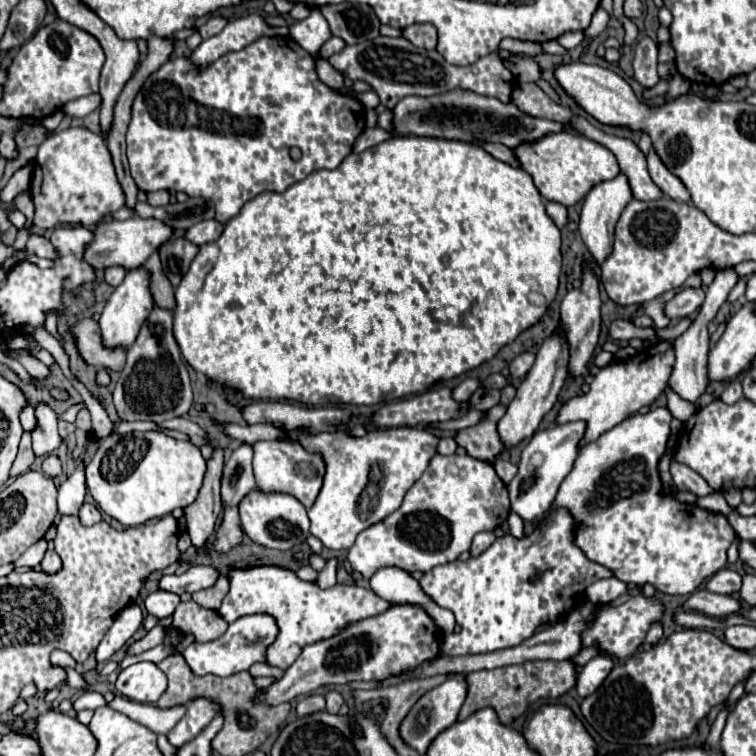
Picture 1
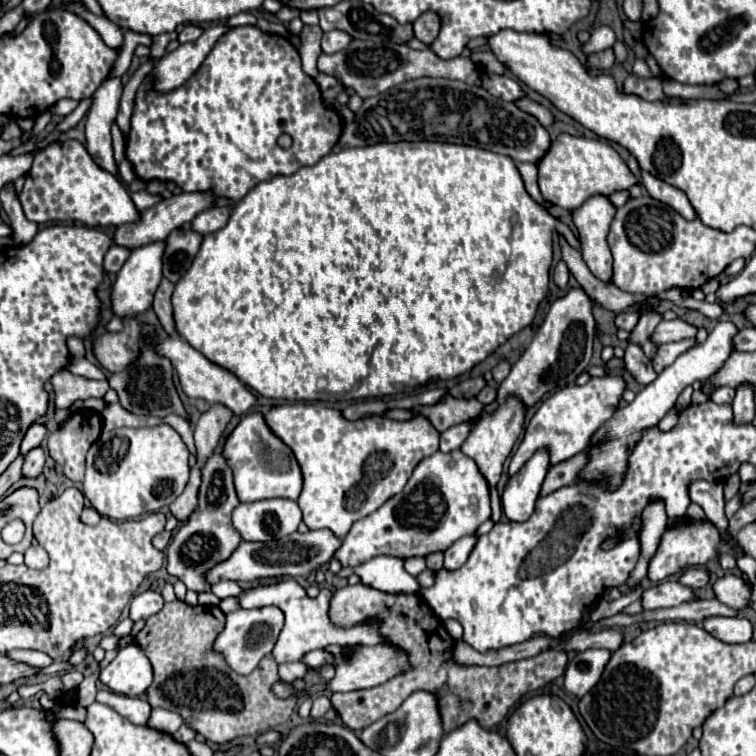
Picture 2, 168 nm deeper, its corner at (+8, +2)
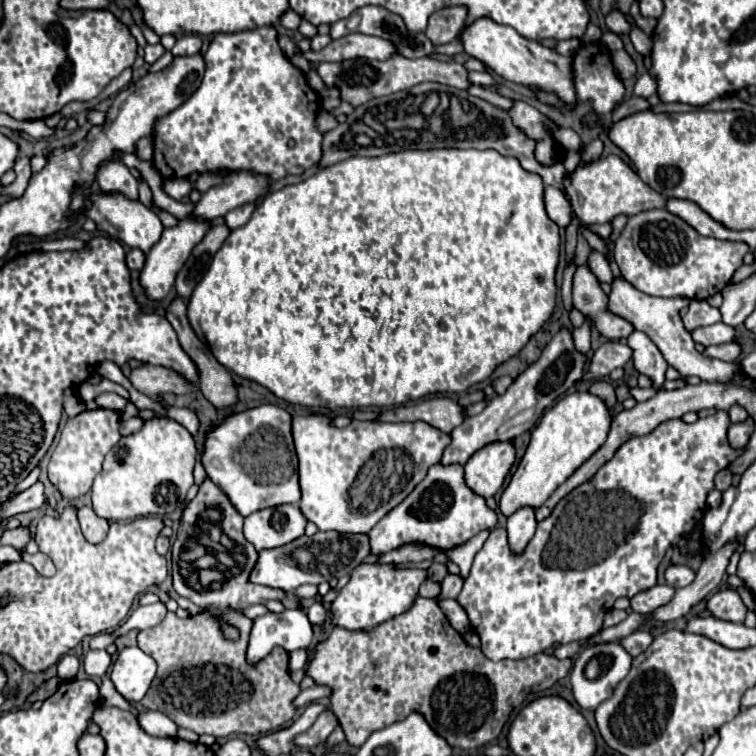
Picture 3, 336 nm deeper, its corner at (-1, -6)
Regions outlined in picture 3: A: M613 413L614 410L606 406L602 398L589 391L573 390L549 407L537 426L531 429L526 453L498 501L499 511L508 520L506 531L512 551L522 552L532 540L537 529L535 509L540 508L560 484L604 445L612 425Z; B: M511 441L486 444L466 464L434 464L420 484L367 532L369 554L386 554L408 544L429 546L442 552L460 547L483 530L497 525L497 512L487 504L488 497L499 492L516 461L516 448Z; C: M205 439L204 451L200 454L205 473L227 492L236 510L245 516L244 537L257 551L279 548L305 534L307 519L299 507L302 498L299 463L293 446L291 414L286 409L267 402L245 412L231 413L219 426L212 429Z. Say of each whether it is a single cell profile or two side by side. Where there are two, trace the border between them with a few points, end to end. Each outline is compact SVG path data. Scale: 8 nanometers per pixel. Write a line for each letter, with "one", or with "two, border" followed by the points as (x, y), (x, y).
A: two, border (534, 509), (530, 505), (522, 505), (506, 516)
B: two, border (463, 465), (465, 483), (486, 499)
C: two, border (298, 505), (295, 503), (282, 503), (258, 509), (245, 516)

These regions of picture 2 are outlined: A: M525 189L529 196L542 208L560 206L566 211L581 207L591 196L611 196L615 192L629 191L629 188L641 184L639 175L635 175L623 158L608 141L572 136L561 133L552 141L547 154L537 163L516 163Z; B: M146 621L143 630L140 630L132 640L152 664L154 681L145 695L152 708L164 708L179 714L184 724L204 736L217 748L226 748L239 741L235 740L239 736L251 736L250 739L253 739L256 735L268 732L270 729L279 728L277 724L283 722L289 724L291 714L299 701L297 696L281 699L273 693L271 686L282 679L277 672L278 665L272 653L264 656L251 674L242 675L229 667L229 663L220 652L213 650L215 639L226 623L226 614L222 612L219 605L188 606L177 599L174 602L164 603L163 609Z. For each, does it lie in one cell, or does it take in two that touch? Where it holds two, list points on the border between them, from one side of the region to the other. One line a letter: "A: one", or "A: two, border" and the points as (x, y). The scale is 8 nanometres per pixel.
A: two, border (536, 165), (539, 191), (553, 204)
B: one

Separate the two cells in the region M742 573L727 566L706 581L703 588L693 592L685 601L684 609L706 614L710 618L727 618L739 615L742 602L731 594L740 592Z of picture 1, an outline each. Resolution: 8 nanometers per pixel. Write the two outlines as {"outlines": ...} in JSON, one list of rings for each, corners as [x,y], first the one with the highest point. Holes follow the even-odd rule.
{"outlines":[[[[727,566],[716,572],[706,581],[704,588],[716,594],[737,594],[742,585],[742,573],[734,571],[733,567]]],[[[704,587],[693,592],[685,601],[684,609],[706,614],[710,618],[727,618],[727,616],[739,615],[742,602],[731,595],[709,592]]]]}

